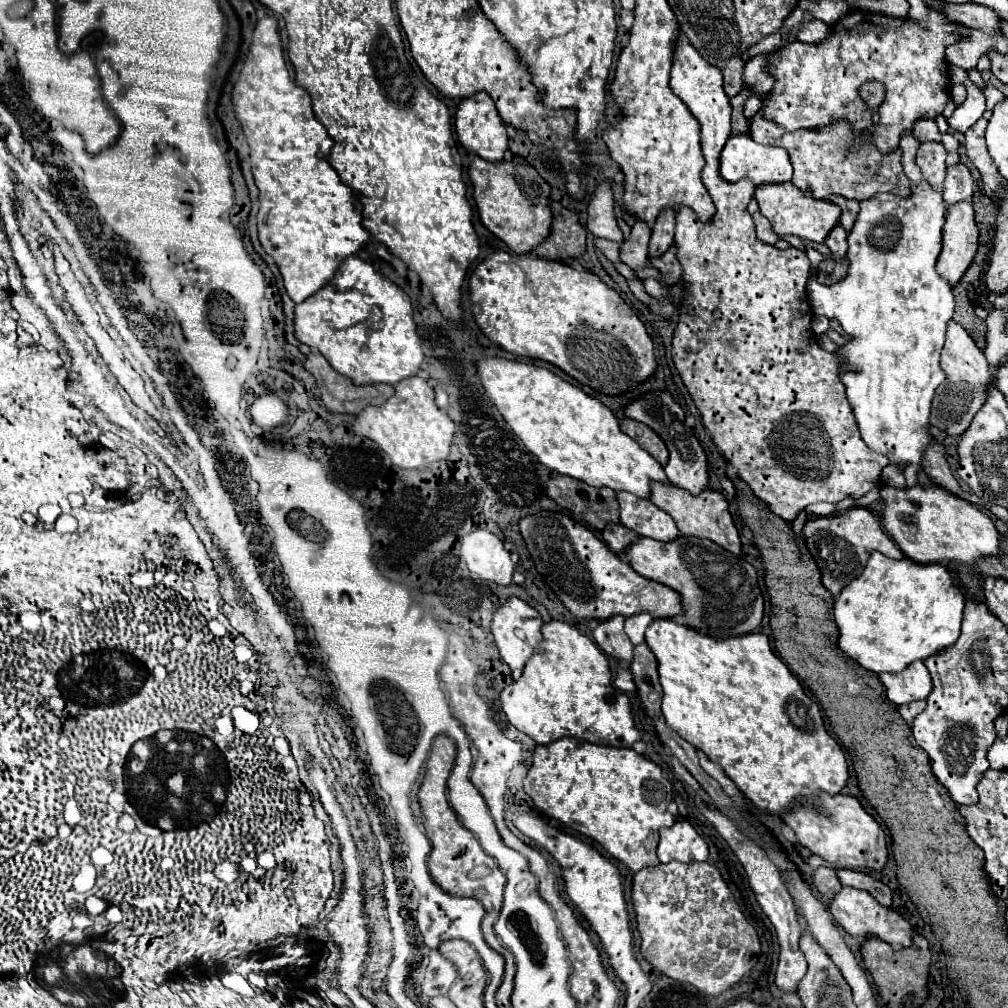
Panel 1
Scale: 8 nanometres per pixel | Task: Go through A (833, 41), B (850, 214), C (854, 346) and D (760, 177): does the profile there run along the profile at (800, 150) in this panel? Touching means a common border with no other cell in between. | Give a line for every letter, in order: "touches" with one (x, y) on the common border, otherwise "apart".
A: touches (814, 129)
B: touches (844, 196)
C: touches (891, 193)
D: touches (778, 146)

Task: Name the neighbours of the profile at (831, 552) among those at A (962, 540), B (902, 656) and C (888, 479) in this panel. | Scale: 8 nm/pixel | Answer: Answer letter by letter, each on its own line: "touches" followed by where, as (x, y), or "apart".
A: touches (891, 537)
B: touches (865, 564)
C: apart

